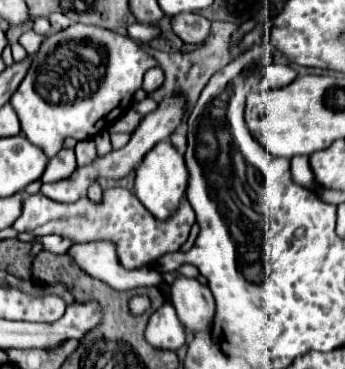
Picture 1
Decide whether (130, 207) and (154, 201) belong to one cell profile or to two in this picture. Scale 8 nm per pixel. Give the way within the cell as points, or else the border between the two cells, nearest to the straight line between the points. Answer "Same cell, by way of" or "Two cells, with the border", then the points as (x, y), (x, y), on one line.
Two cells, with the border (134, 192), (137, 199), (157, 219), (160, 219), (160, 222), (168, 222), (174, 218), (178, 214), (181, 201), (186, 198)

